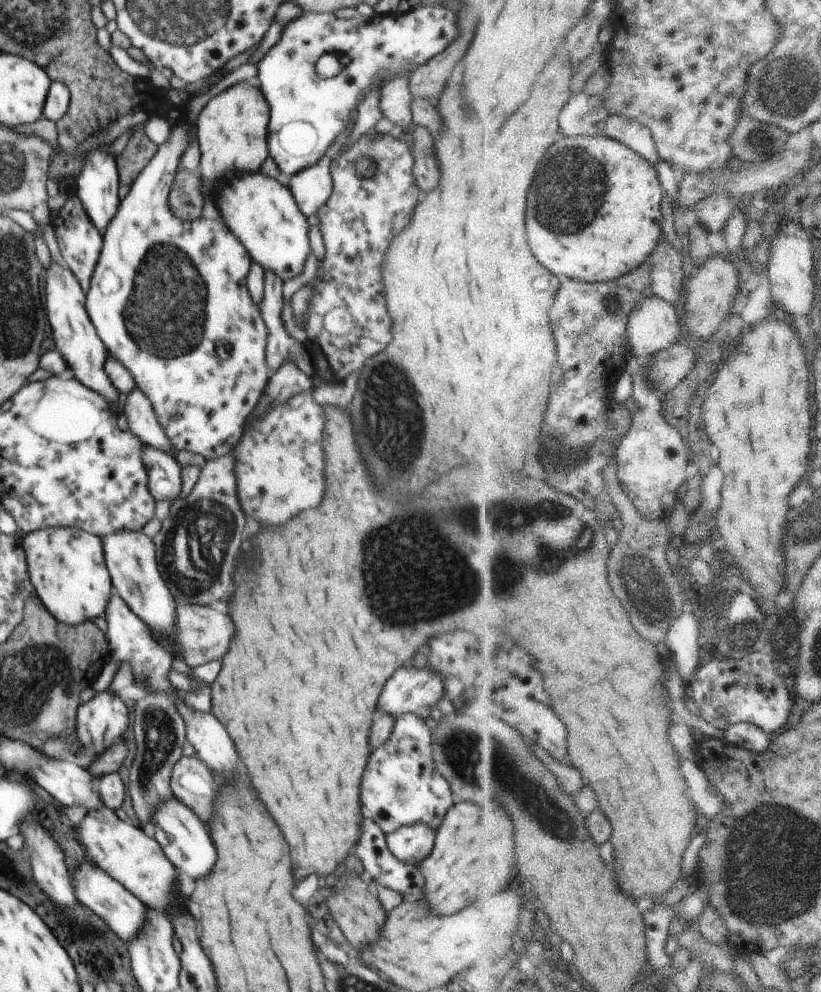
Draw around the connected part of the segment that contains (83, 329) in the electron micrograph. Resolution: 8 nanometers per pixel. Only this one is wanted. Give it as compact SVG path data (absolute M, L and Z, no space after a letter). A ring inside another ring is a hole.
M53 262L48 268L44 268L42 280L45 280L44 308L52 328L52 336L55 348L66 360L68 369L72 370L74 378L84 386L98 392L102 398L110 402L112 414L116 418L118 412L118 400L120 393L112 386L108 375L105 374L106 348L102 340L98 338L94 324L88 318L86 312L86 295L80 288L80 283L71 270L65 269L61 264Z

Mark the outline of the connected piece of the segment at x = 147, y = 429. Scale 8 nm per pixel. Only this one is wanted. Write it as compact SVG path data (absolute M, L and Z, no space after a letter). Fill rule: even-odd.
M134 388L126 398L124 412L127 418L129 430L136 435L141 442L152 448L159 448L175 456L176 450L172 446L170 438L166 436L164 429L158 424L156 413L152 410L152 404L138 388Z

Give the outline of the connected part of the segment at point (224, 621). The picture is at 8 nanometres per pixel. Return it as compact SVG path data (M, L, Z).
M177 604L176 632L168 640L159 632L151 630L151 633L168 652L177 651L186 664L194 668L210 661L220 660L226 654L228 644L232 642L232 636L234 636L234 624L226 614L218 614L208 606Z

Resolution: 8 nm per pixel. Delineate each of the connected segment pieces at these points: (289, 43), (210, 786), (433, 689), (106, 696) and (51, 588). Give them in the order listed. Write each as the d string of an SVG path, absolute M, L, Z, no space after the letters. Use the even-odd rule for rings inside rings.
M422 4L420 7L414 8L412 12L406 12L406 14L374 13L372 16L361 15L358 16L358 18L352 18L350 20L340 20L334 16L334 13L303 11L296 20L288 22L288 24L284 26L284 30L282 30L282 38L280 38L280 40L278 40L278 42L276 42L276 44L266 52L264 58L257 63L258 80L262 83L259 88L264 98L266 98L266 102L268 102L270 108L267 137L269 156L274 159L278 169L280 170L281 181L286 184L292 177L295 177L296 174L302 172L302 170L310 168L310 166L314 166L316 162L322 160L322 157L326 155L326 152L328 152L330 144L338 138L338 134L342 134L342 132L346 130L346 126L348 126L348 122L350 122L350 114L356 112L356 118L358 117L358 106L360 102L365 99L366 94L370 92L372 87L384 86L384 84L386 84L388 80L392 80L396 74L406 74L406 76L410 76L418 66L426 64L430 58L434 58L434 56L437 56L440 52L444 52L444 50L450 46L450 42L454 40L456 34L458 34L456 14L457 12L448 10L445 6L442 6L442 4ZM332 53L336 53L341 61L342 70L340 70L340 73L333 78L322 78L322 76L316 72L316 63L321 56Z
M183 755L171 772L170 788L173 796L191 808L204 822L212 818L212 804L218 784L209 766L198 757Z
M410 665L396 669L396 674L386 682L378 710L395 718L414 713L421 719L428 718L436 702L445 694L445 682L430 669L417 670Z
M98 689L98 694L90 701L80 704L77 708L75 720L76 738L79 749L77 756L88 756L93 760L99 757L104 751L114 746L119 746L121 736L128 728L128 710L126 704L110 690Z
M72 527L43 528L28 533L21 546L25 550L27 571L35 594L56 621L76 626L105 614L114 590L106 566L104 542L101 537Z

